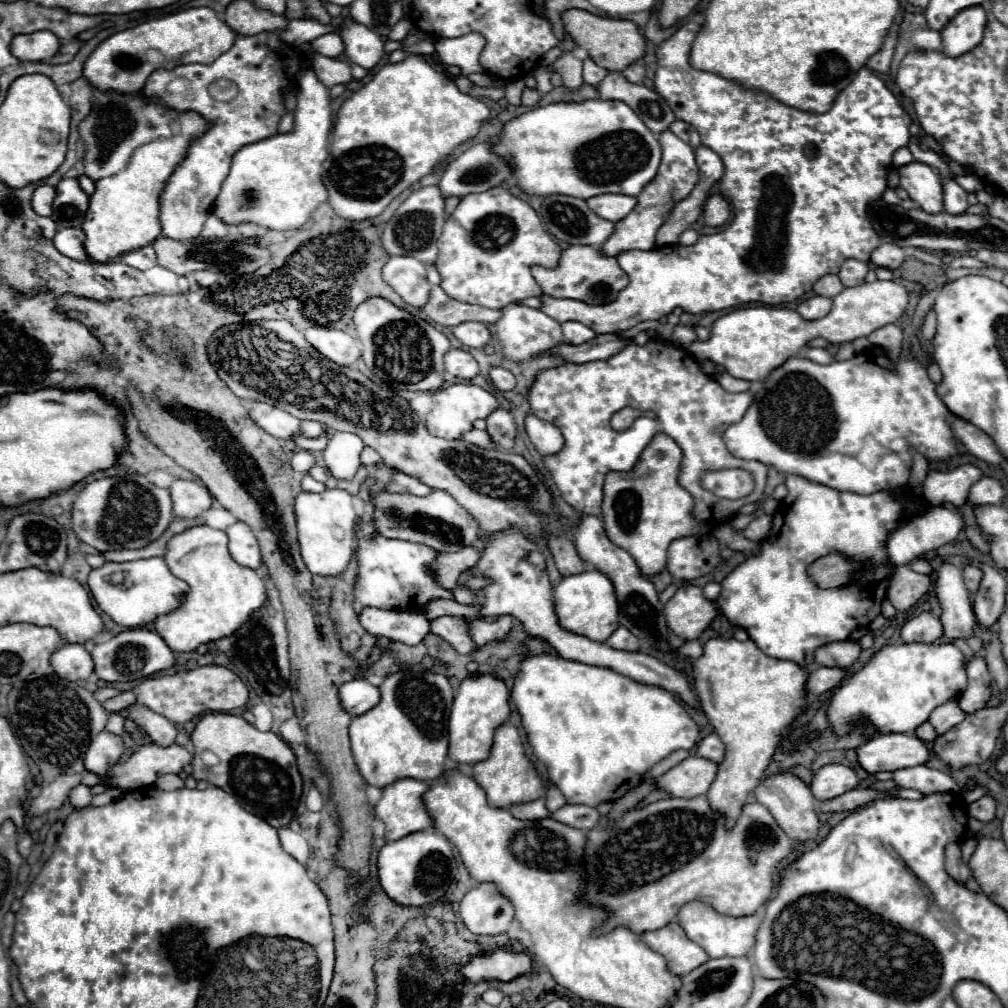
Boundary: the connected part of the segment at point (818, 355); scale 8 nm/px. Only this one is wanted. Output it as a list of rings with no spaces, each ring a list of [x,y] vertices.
[[[808,348],[808,350],[810,350],[810,360],[812,360],[812,362],[830,364],[830,362],[834,360],[832,350],[826,350],[826,348]]]

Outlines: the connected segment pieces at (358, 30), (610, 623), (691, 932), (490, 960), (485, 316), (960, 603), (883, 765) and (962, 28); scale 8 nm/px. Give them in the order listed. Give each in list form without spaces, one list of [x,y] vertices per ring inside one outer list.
[[[350,18],[346,20],[346,26],[340,30],[340,36],[346,46],[344,54],[350,58],[350,62],[366,70],[372,70],[384,56],[384,42],[380,40],[380,36],[370,28],[352,22]]]
[[[586,570],[582,574],[562,578],[562,582],[554,588],[554,608],[562,628],[596,642],[606,642],[618,628],[618,602],[612,582],[598,570]]]
[[[688,902],[680,908],[678,912],[678,922],[684,928],[686,936],[690,940],[696,940],[710,958],[722,958],[722,956],[746,956],[754,944],[756,944],[756,932],[760,928],[760,916],[742,916],[742,918],[732,918],[718,914],[712,906],[704,902]]]
[[[498,948],[492,954],[472,958],[464,968],[462,974],[470,982],[480,980],[514,980],[516,976],[532,970],[532,958],[524,952],[510,952],[508,948]]]
[[[434,286],[432,296],[424,306],[424,314],[436,324],[452,328],[466,320],[496,322],[502,316],[502,310],[488,310],[482,306],[472,306],[472,304],[452,300],[450,296],[446,296],[446,292],[440,286]]]
[[[942,562],[936,574],[938,576],[934,582],[934,596],[940,604],[944,636],[948,640],[964,640],[974,634],[976,616],[972,612],[970,592],[966,590],[966,584],[962,580],[962,570],[958,570],[950,562]]]
[[[878,734],[858,748],[860,766],[870,774],[920,766],[928,762],[930,754],[930,748],[914,734]]]
[[[972,6],[958,12],[942,30],[940,52],[946,56],[962,56],[980,44],[986,26],[986,12],[982,6]]]

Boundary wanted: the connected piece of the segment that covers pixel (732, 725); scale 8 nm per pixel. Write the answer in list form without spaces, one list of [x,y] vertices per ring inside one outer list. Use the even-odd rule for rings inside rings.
[[[710,638],[692,668],[694,688],[702,702],[702,710],[714,732],[726,744],[726,758],[720,764],[718,776],[706,798],[712,808],[724,816],[728,828],[732,828],[740,818],[744,804],[750,802],[754,788],[760,784],[784,730],[804,708],[804,682],[808,670],[794,662],[766,656],[752,640],[740,642],[734,638]]]

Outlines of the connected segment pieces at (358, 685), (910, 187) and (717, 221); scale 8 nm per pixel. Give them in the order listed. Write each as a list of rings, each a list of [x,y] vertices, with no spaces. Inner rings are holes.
[[[354,678],[340,686],[340,706],[350,716],[360,716],[380,702],[380,692],[364,678]]]
[[[910,162],[898,168],[900,186],[908,192],[908,196],[920,204],[920,208],[928,214],[936,214],[944,210],[944,190],[940,174],[928,164]]]
[[[712,194],[704,206],[704,222],[708,226],[722,226],[730,216],[730,204],[722,194]]]

